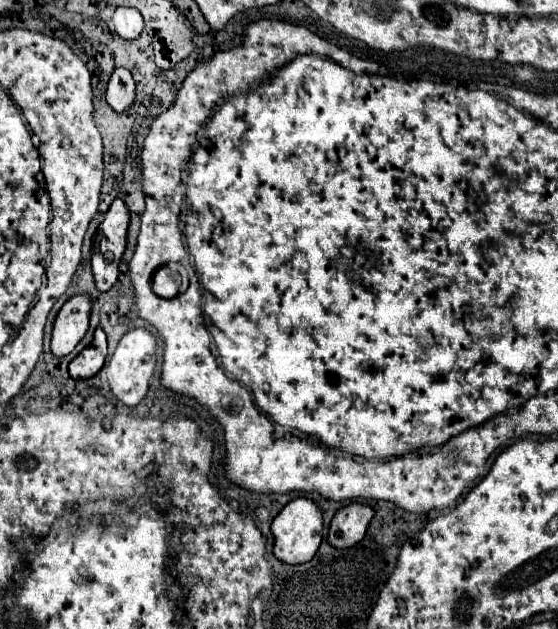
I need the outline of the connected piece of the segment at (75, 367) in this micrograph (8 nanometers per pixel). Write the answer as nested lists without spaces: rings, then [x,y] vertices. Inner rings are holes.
[[[96,327],[94,341],[70,363],[70,377],[86,379],[96,375],[106,361],[106,333],[102,327]]]

